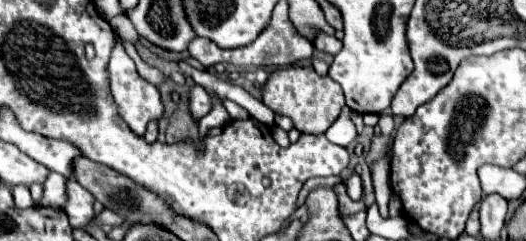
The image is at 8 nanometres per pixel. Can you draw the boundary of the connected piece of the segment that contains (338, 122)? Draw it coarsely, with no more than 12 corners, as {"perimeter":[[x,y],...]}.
{"perimeter":[[345,105],[325,137],[335,145],[357,139],[351,109]]}

